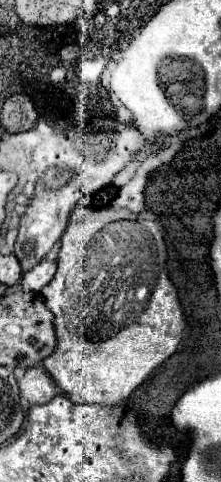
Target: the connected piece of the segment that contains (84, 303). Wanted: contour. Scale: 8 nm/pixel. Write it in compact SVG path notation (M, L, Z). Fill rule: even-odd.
M91 195L83 197L71 219L69 225L61 237L61 251L57 257L57 273L51 279L49 285L45 285L41 289L41 295L45 299L45 307L55 315L53 319L53 327L55 327L55 335L57 335L57 347L55 351L43 359L43 369L53 377L55 385L59 387L59 391L63 395L67 395L71 401L75 403L87 403L87 405L103 405L103 407L113 407L123 403L137 387L139 387L150 374L160 366L167 357L171 357L177 351L177 345L181 341L181 333L185 329L185 321L183 321L183 309L179 305L177 299L177 289L173 287L173 283L169 283L169 277L165 275L165 241L163 241L163 231L161 225L155 221L141 221L139 215L127 211L127 209L91 209Z

